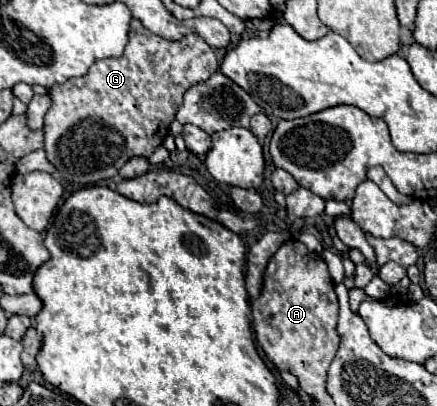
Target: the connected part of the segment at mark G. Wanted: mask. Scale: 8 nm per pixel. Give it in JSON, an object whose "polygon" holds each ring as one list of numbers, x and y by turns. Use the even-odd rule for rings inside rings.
{"polygon":[[137,19,131,21,129,45,125,55,117,59,95,61,85,77,69,79,63,85,51,89,51,109,45,115,45,153,55,165,57,175,63,181,79,185,95,185,111,179,131,157,149,157,167,137,169,125,175,119,177,109,183,103,183,95,189,87,207,81,219,67,213,49,195,33,189,33,181,41,167,41,147,31]]}

